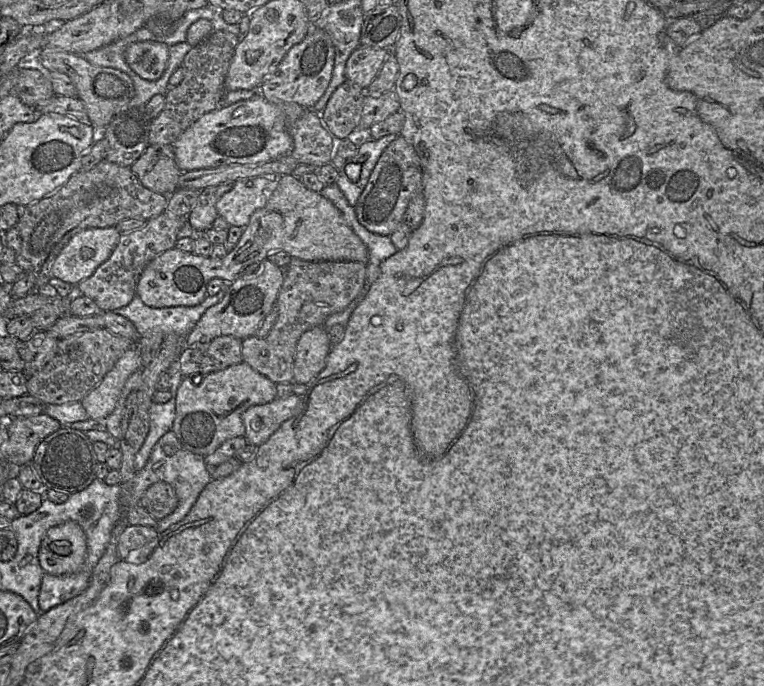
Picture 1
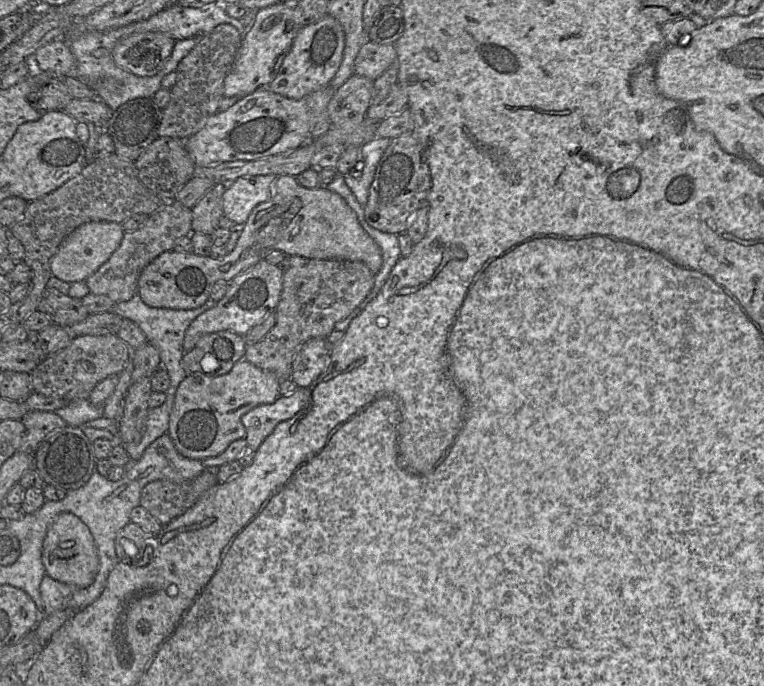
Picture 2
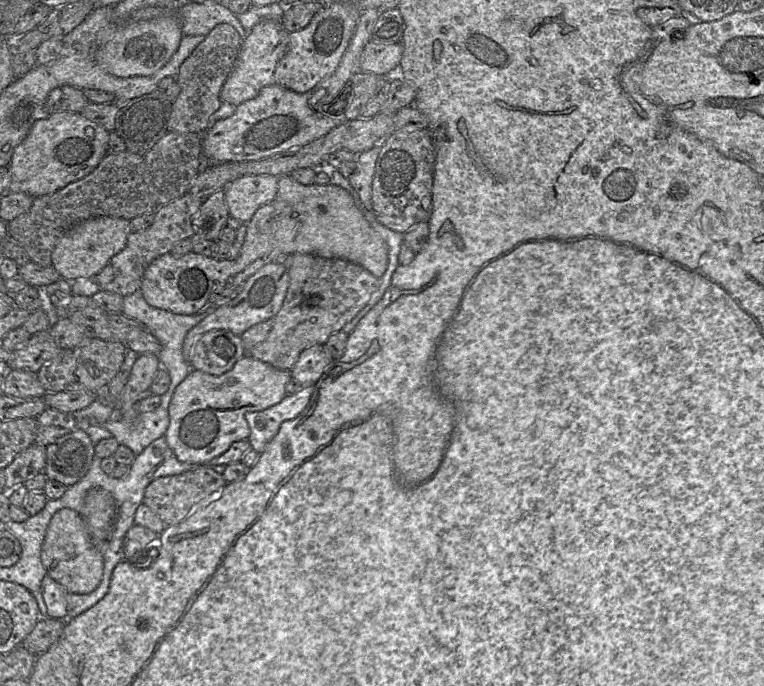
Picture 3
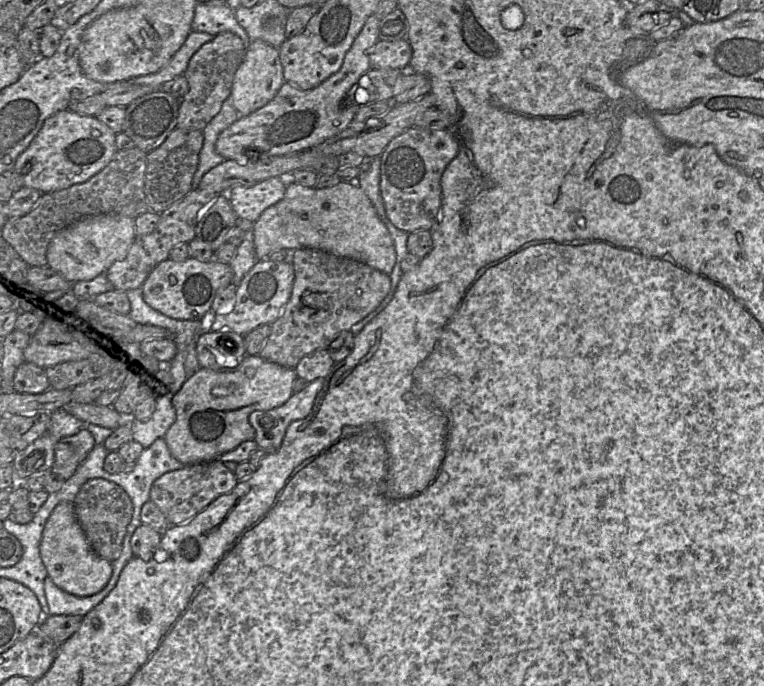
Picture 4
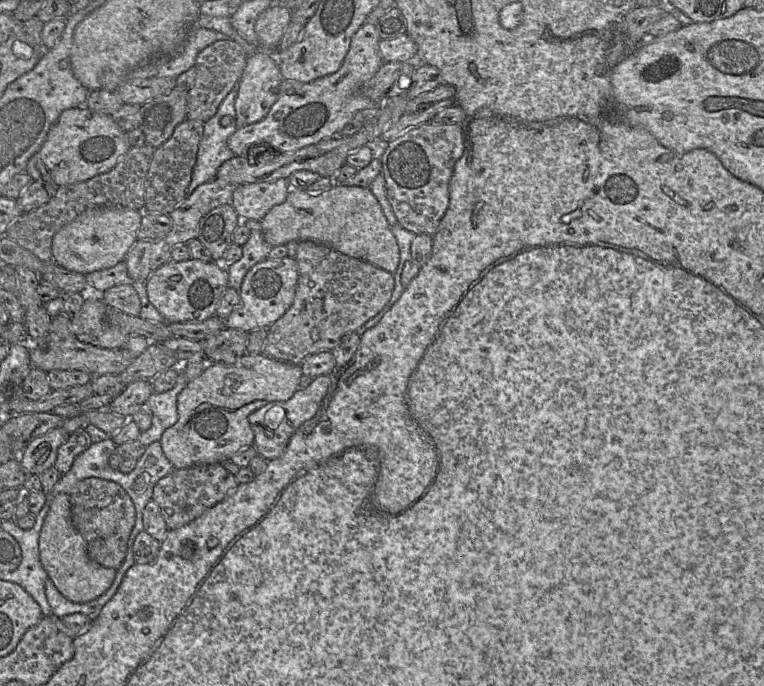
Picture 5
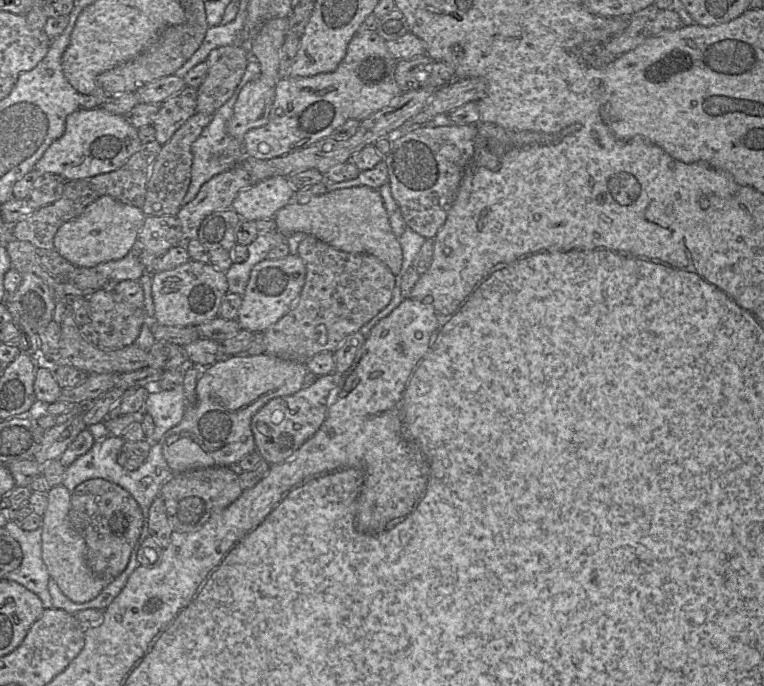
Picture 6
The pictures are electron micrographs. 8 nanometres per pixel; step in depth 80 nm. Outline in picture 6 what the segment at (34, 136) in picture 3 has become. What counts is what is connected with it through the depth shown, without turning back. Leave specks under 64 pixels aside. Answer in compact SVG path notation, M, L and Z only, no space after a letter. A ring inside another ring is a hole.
M101 107L79 108L67 116L63 135L47 148L34 169L41 175L56 174L66 181L93 177L117 170L141 145L137 129L123 115L109 113Z

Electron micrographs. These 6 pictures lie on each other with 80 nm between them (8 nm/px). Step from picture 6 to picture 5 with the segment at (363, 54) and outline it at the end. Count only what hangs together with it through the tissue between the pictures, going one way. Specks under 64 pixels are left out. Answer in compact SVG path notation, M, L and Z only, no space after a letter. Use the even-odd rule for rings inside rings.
M365 22L351 38L349 50L337 72L309 83L283 80L279 97L266 117L259 122L238 128L229 137L228 147L235 156L247 158L248 154L252 155L253 161L257 161L258 157L265 158L267 155L278 156L280 153L293 152L323 139L338 136L358 111L382 106L383 102L375 102L362 92L364 83L370 81L384 63L379 53L379 41L376 26Z

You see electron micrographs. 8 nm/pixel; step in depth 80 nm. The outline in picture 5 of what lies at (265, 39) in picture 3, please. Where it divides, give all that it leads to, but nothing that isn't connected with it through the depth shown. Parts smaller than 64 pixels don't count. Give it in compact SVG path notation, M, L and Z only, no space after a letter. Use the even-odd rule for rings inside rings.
M257 49L248 56L239 80L239 90L235 99L237 129L261 121L279 97L283 82L275 53Z

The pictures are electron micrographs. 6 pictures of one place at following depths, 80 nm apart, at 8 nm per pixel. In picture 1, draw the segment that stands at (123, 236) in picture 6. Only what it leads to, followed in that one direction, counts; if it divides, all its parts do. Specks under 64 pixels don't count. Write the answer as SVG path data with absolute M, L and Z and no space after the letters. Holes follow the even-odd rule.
M116 226L87 228L76 233L53 261L51 276L77 285L109 258L120 234Z

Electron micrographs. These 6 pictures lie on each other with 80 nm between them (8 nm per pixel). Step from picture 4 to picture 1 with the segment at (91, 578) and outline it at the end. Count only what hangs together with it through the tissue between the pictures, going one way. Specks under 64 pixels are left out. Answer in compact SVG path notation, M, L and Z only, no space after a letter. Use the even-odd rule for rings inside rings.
M67 521L45 533L38 560L45 573L55 576L77 573L86 560L86 535L79 524Z

